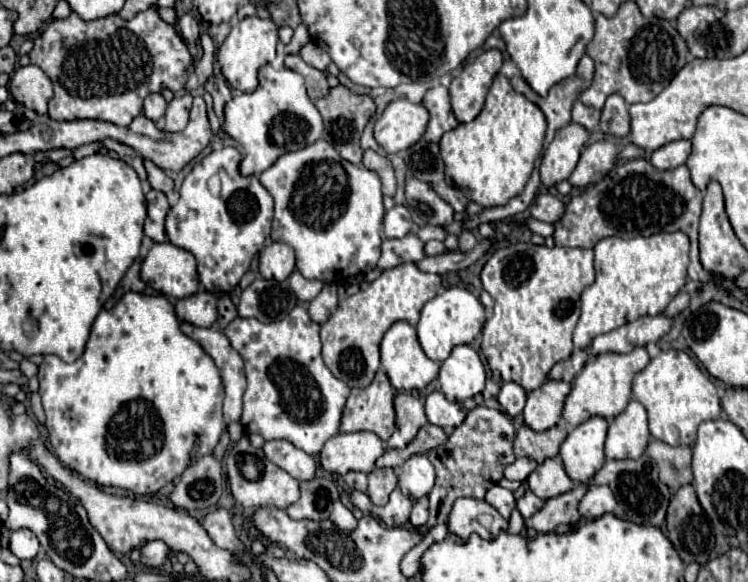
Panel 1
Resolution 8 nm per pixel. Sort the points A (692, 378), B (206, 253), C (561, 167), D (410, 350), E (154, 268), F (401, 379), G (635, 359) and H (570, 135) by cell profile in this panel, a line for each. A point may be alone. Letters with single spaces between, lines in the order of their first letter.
A
B
C H
D F
E
G

